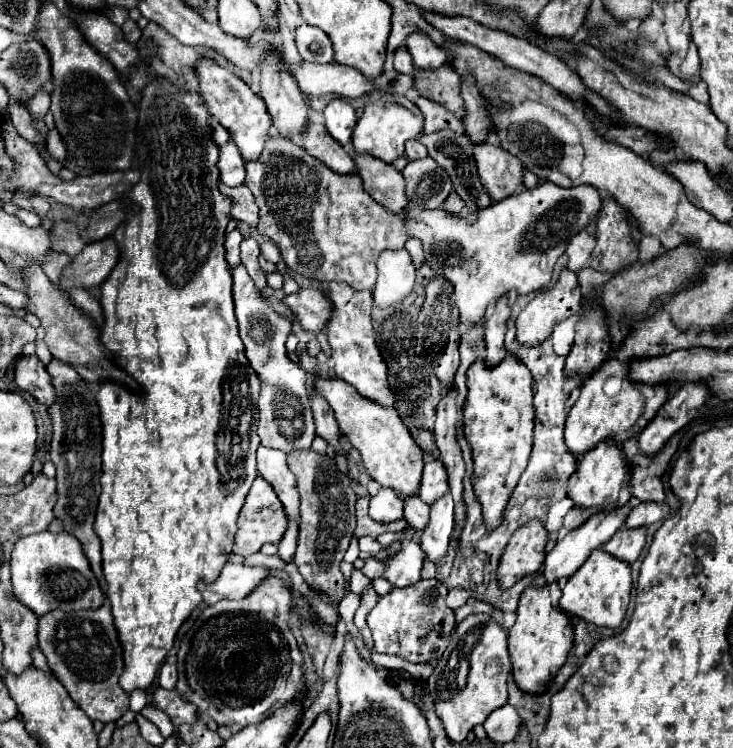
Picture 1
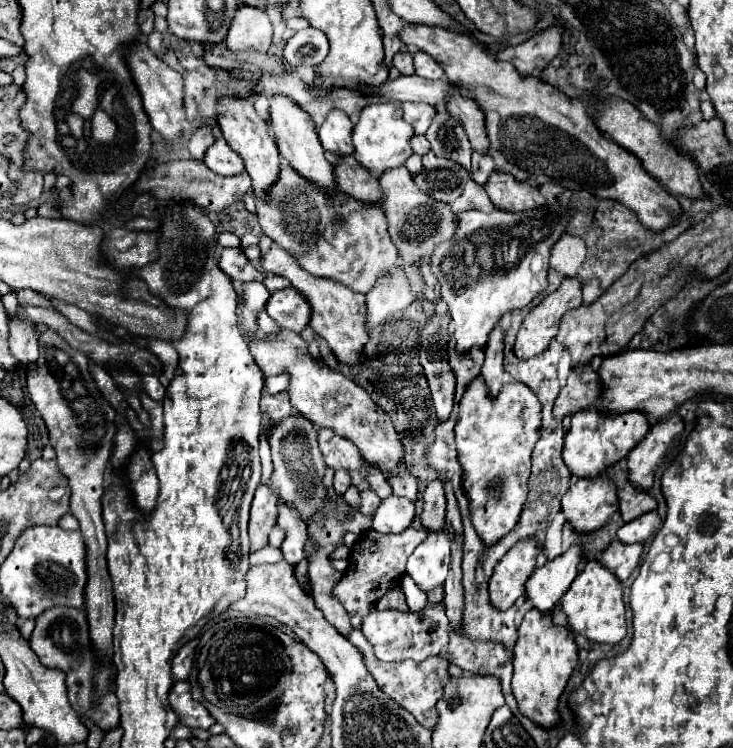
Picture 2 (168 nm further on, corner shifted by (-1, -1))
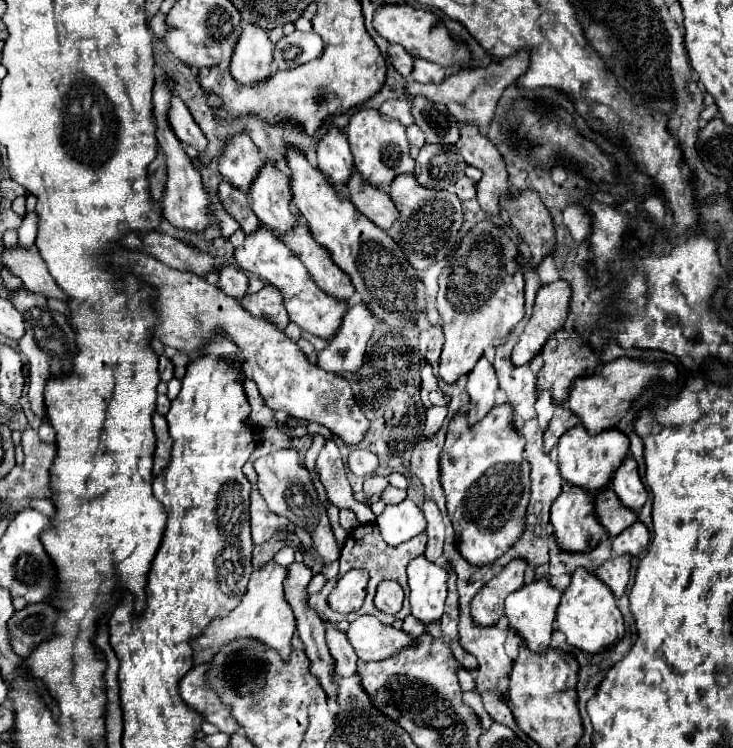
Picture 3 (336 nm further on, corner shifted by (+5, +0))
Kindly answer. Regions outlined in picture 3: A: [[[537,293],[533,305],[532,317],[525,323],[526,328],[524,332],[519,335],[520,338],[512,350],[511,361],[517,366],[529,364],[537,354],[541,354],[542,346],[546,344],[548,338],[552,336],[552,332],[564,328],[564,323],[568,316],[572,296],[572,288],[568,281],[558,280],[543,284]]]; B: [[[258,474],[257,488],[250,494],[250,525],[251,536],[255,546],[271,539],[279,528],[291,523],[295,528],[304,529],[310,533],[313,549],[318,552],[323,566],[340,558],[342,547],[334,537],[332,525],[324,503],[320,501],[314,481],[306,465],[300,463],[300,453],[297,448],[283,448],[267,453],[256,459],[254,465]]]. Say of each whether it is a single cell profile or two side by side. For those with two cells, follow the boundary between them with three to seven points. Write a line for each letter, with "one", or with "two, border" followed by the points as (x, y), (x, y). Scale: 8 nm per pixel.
A: one
B: two, border (257, 487), (264, 503), (288, 522)

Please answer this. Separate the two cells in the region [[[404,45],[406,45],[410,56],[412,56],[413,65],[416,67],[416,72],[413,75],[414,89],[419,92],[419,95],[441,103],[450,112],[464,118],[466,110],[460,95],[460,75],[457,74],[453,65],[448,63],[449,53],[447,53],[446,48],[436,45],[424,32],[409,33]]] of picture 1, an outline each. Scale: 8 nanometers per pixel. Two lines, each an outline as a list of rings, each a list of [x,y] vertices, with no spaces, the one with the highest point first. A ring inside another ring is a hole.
[[[409,33],[404,45],[412,56],[413,65],[416,68],[423,70],[437,69],[448,62],[449,53],[447,53],[446,48],[436,45],[435,42],[430,40],[427,33]]]
[[[445,62],[437,69],[416,68],[413,77],[413,87],[419,95],[441,103],[450,112],[464,118],[466,110],[460,95],[460,75],[451,63]]]

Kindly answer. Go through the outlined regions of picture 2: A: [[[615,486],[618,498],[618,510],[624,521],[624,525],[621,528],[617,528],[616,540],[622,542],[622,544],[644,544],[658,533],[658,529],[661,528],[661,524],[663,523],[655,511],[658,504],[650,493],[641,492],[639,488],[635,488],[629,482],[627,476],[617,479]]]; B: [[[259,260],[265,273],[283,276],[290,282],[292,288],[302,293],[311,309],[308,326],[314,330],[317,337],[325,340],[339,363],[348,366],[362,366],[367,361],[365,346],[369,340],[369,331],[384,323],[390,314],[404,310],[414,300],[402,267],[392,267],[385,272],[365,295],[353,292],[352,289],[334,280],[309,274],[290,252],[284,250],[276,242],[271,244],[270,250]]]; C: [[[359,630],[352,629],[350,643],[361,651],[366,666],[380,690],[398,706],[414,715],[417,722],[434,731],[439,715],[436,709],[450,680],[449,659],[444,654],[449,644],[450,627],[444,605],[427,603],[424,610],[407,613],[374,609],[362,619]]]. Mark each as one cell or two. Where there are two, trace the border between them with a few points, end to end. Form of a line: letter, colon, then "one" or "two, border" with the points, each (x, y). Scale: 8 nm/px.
A: two, border (654, 511), (647, 511), (633, 520), (624, 523)
B: two, border (366, 295), (365, 325), (368, 331)
C: two, border (359, 630), (371, 645), (373, 653), (382, 661), (418, 661), (430, 655), (443, 654)

